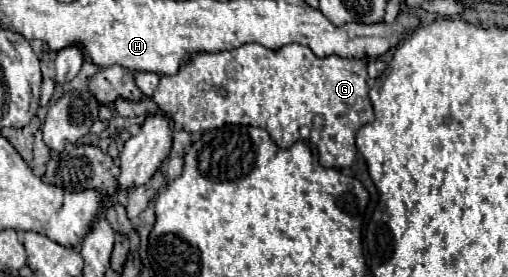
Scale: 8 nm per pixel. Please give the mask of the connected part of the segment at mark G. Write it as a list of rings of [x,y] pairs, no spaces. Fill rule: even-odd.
[[[243,44],[217,54],[199,52],[173,76],[161,76],[161,84],[153,94],[155,104],[165,110],[177,126],[187,132],[209,132],[224,124],[249,124],[265,128],[279,148],[289,148],[297,140],[305,140],[319,150],[319,162],[325,168],[347,168],[355,162],[355,134],[361,126],[373,122],[373,106],[369,102],[367,60],[325,56],[317,58],[307,46],[287,44],[279,50],[269,50],[261,44]]]

